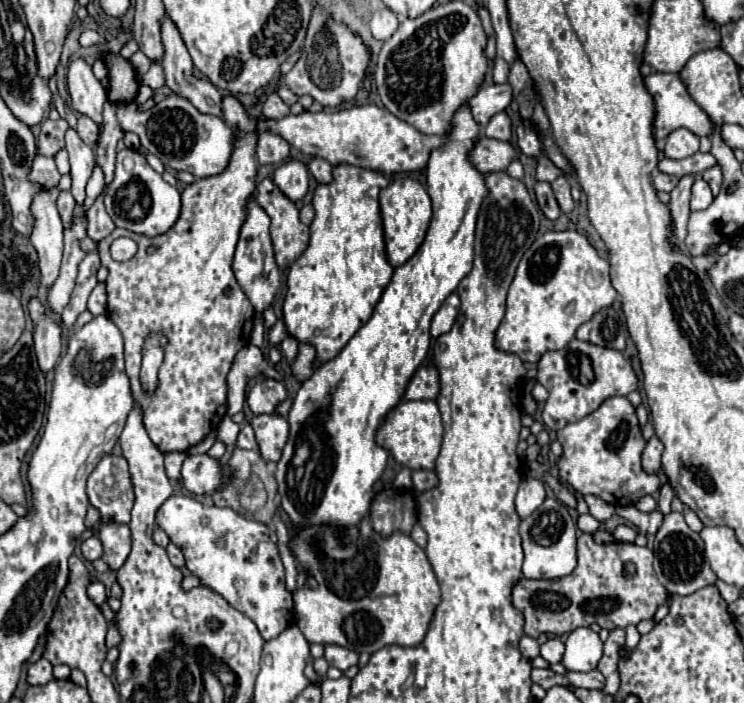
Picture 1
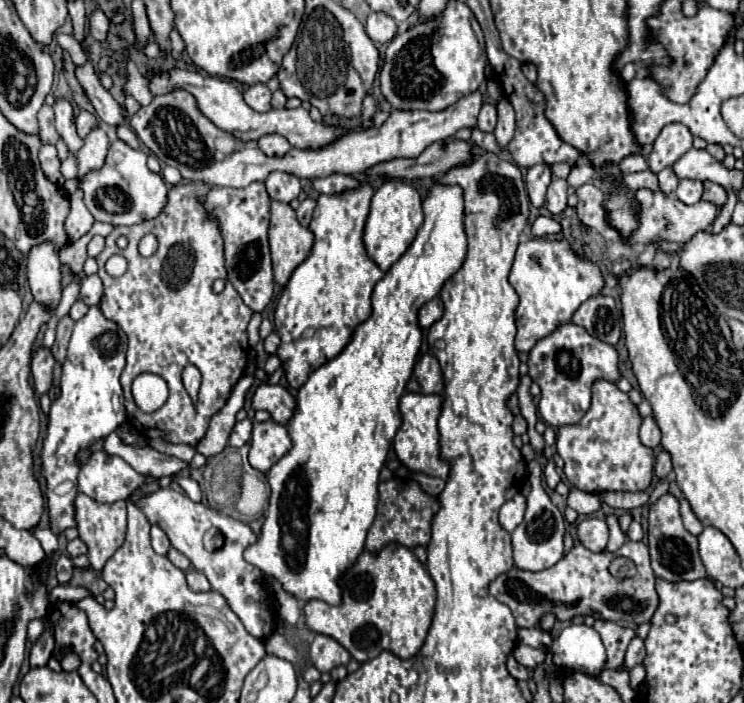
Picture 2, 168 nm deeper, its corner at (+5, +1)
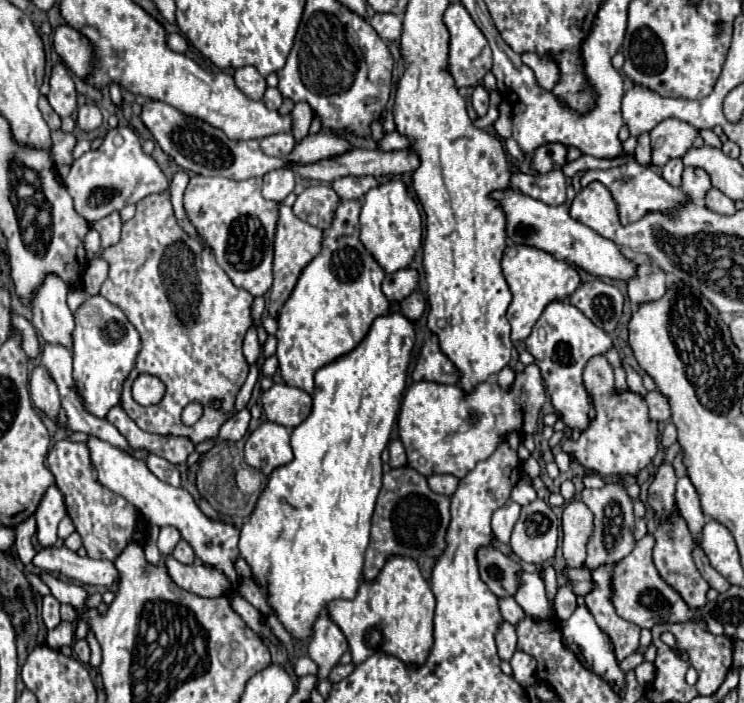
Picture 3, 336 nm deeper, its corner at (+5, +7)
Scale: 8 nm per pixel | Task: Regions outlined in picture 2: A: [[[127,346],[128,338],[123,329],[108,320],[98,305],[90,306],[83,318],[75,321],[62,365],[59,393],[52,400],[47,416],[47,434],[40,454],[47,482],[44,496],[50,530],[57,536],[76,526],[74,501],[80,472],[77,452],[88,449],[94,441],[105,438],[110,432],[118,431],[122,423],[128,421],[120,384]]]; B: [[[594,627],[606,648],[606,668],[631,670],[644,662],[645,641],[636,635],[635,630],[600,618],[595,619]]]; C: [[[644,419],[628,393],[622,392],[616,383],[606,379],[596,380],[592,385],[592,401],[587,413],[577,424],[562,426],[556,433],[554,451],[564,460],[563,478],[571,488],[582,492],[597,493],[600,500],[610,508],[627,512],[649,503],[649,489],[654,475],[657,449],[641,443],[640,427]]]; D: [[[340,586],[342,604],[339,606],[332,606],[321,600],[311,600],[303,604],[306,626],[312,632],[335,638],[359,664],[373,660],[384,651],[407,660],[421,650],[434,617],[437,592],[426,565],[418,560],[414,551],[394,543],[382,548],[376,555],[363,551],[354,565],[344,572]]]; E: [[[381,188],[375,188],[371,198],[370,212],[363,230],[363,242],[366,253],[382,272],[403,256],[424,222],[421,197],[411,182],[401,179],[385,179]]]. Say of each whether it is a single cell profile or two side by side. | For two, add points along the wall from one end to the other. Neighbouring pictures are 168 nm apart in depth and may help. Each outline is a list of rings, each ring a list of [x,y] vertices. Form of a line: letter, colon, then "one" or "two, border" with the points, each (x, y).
A: one
B: two, border (635, 634), (626, 647), (622, 659), (623, 666)
C: two, border (648, 491), (609, 490), (597, 493)
D: one
E: one

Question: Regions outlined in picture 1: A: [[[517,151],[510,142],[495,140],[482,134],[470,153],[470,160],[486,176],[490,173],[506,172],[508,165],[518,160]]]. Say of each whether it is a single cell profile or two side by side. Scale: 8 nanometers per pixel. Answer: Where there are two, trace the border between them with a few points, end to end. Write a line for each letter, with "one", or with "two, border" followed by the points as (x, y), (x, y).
A: one

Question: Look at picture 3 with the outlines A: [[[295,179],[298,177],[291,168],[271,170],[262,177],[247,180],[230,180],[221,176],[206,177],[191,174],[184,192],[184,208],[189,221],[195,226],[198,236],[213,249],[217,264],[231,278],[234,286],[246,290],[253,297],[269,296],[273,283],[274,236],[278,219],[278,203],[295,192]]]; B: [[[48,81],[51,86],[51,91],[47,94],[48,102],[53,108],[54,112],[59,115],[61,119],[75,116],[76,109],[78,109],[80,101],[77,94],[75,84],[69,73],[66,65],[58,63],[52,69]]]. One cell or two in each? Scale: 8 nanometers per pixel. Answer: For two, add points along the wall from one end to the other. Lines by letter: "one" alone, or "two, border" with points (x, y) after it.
A: two, border (262, 177), (261, 194), (266, 199), (277, 203)
B: one

